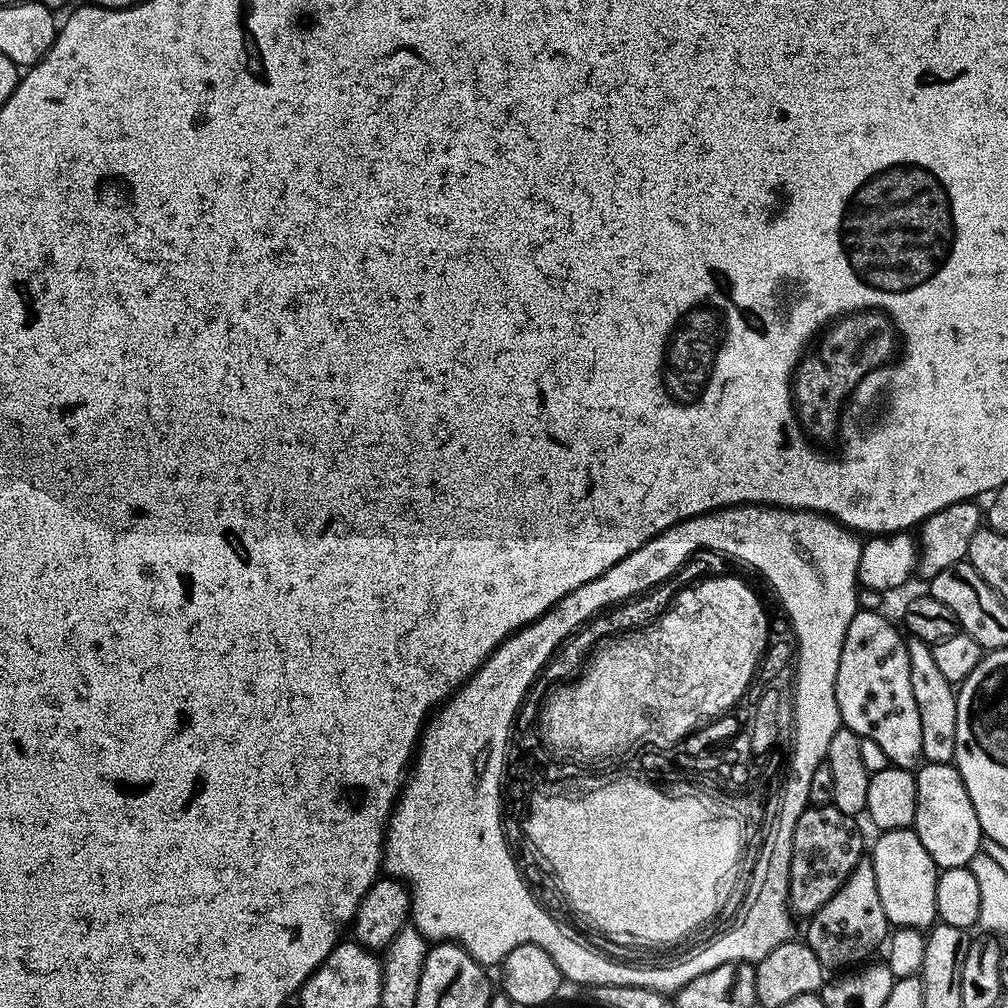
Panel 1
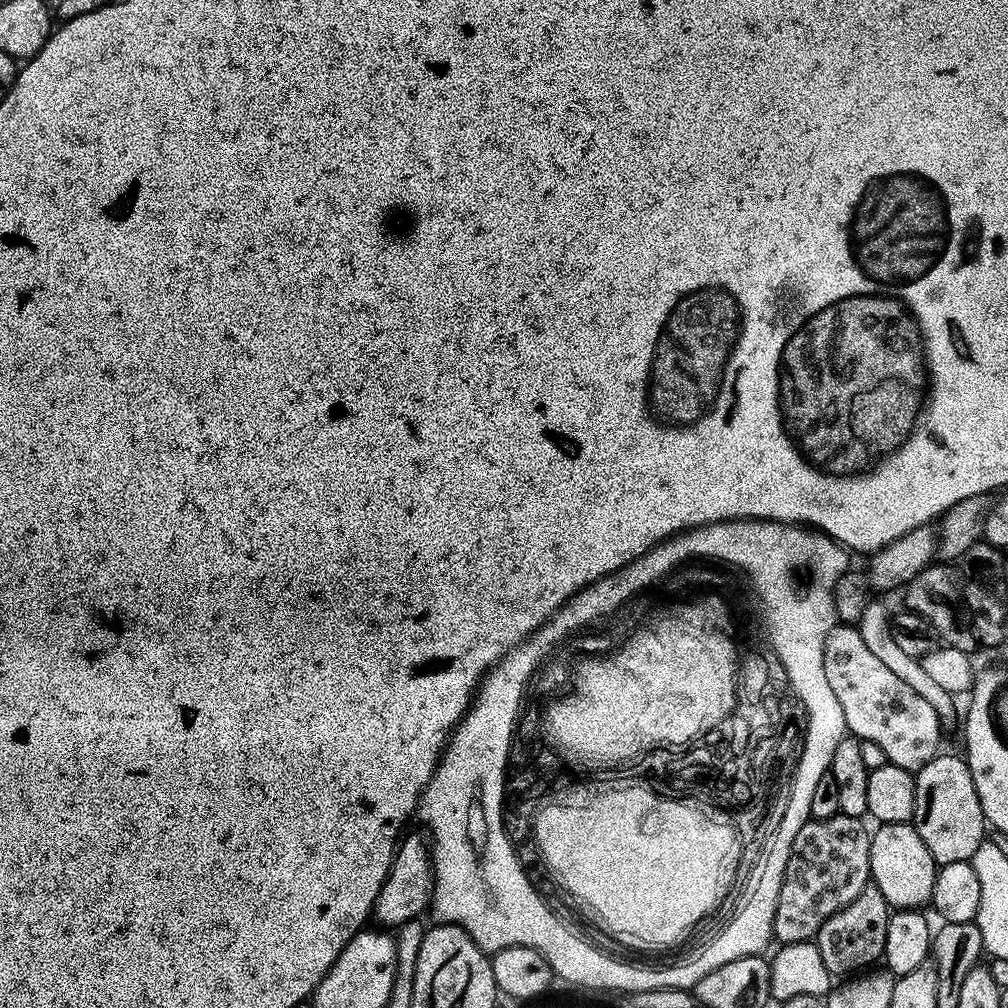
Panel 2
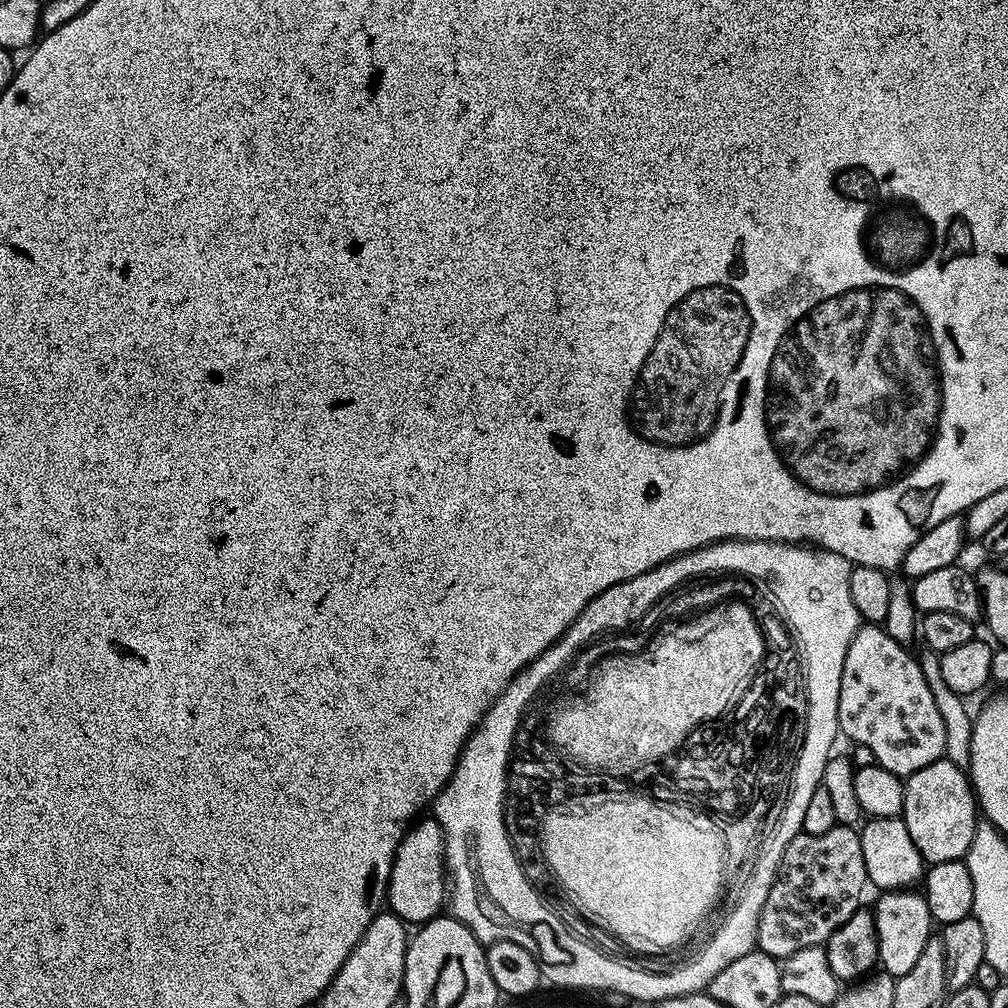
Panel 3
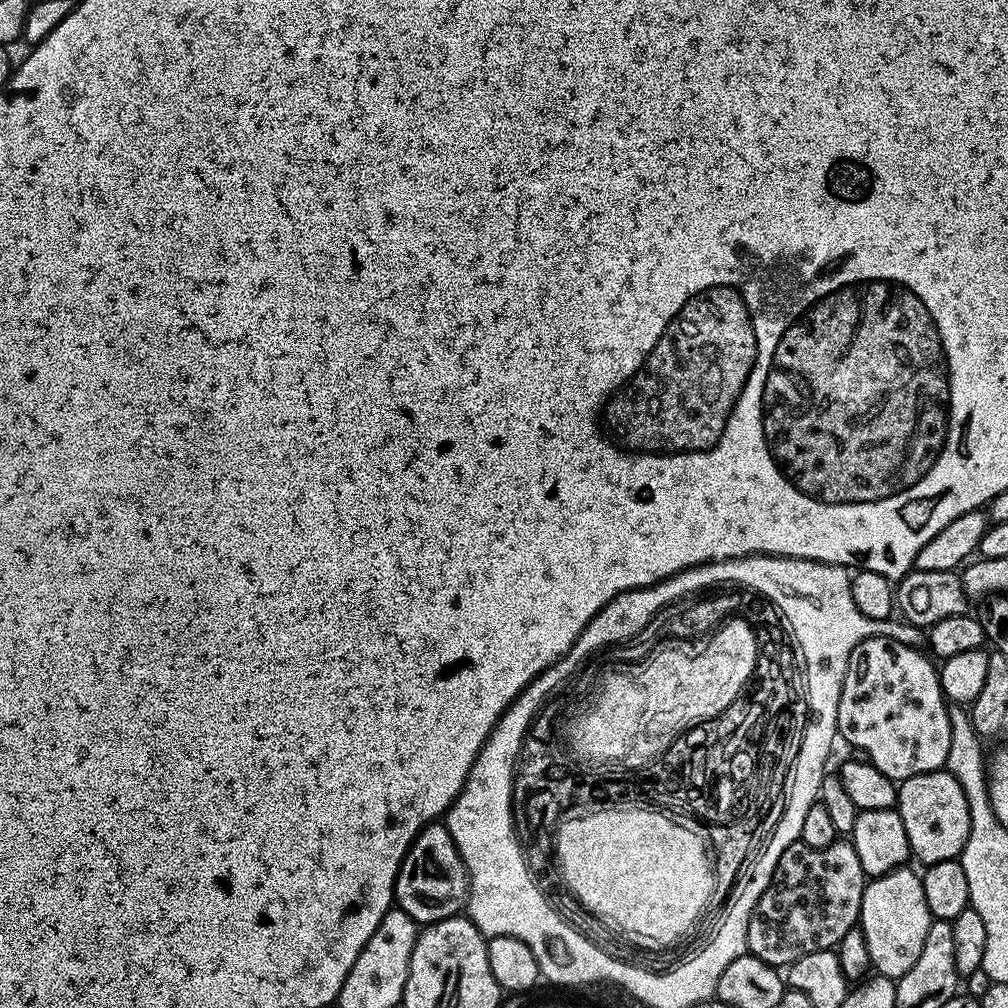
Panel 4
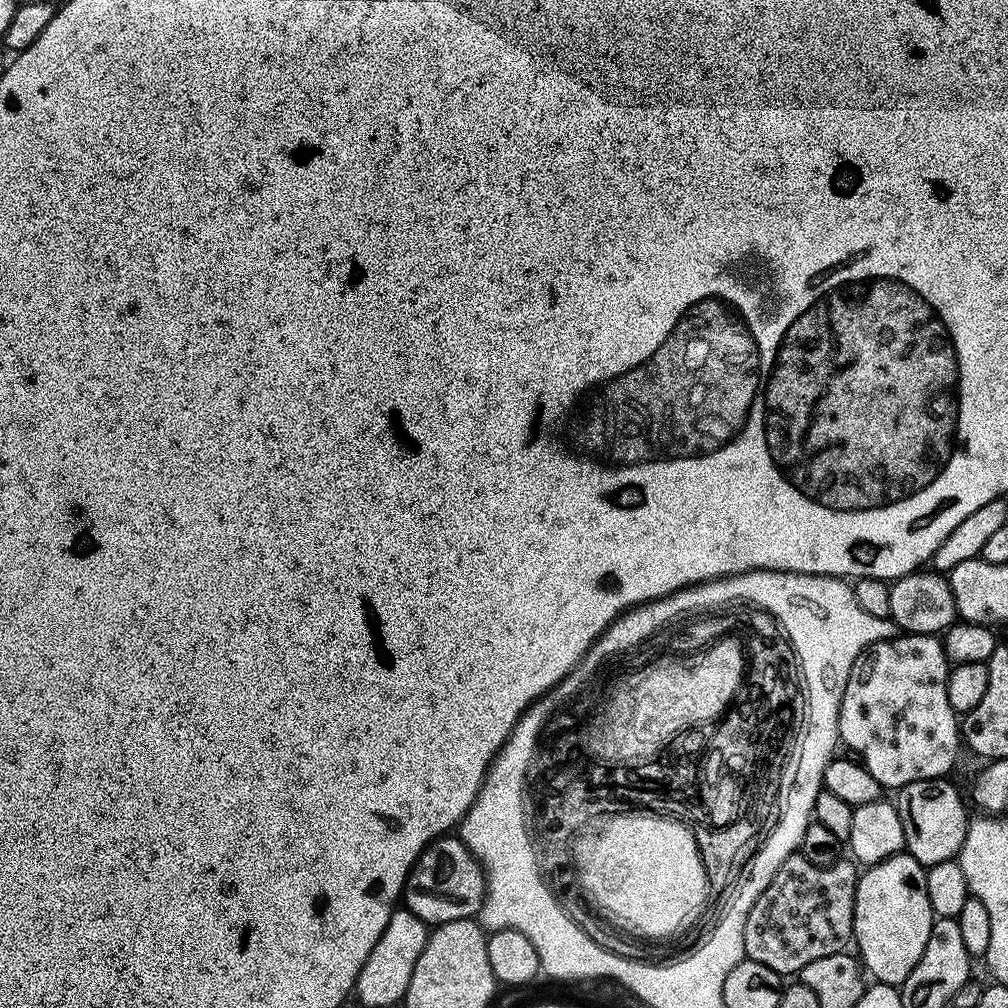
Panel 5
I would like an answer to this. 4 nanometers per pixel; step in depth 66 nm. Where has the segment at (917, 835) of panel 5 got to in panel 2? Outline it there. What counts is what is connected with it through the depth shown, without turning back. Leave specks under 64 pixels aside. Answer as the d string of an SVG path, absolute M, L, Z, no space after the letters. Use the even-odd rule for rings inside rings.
M937 754L915 773L915 778L916 797L910 823L918 838L926 842L926 850L930 850L937 865L971 861L975 851L986 840L986 821L967 759L960 754Z

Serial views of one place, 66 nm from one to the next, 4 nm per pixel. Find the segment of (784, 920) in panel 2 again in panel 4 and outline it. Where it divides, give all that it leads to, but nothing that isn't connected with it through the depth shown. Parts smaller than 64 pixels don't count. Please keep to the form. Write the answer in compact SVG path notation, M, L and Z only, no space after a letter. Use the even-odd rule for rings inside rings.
M801 842L786 846L786 854L782 854L770 886L762 894L760 904L754 906L748 931L749 953L780 970L798 962L798 958L806 954L835 949L842 938L857 927L865 883L862 862L858 862L858 850L854 850L851 842L835 842L824 849L812 849Z

